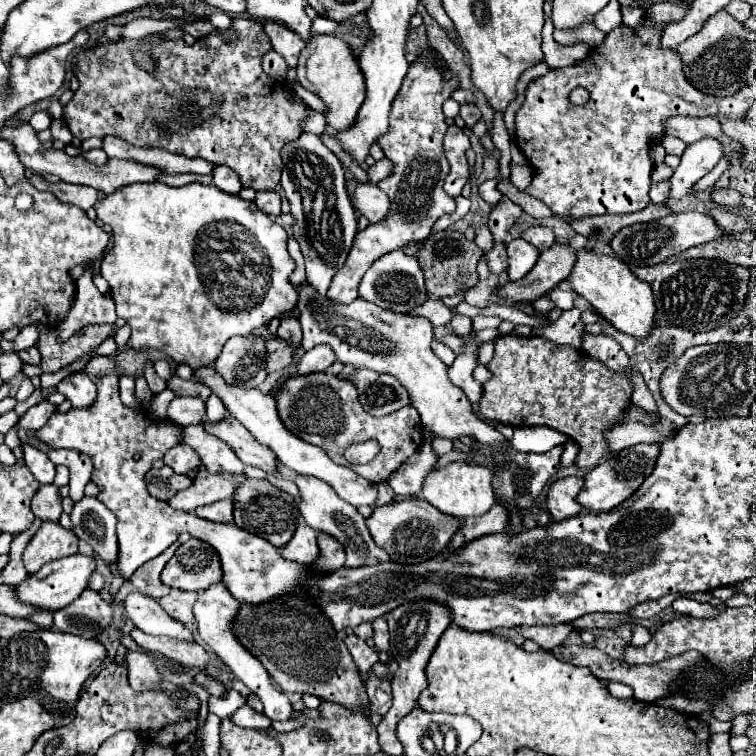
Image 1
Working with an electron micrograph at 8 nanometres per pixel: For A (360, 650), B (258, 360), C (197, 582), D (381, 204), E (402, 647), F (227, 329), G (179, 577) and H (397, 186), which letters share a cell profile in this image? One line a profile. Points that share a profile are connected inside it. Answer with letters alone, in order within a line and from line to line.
A
B
C G
D
E
F
H

